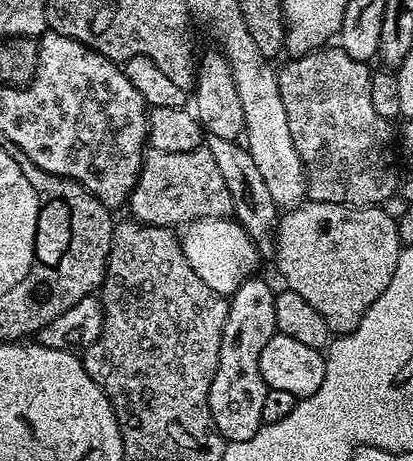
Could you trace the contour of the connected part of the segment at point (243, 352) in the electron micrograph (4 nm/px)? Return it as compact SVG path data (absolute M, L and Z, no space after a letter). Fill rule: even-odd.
M260 276L248 278L230 296L228 319L222 332L222 344L218 356L218 368L210 384L210 412L218 432L228 442L245 442L250 440L264 425L262 420L262 403L266 401L269 390L262 380L258 360L262 348L278 332L274 320L274 300L276 294Z

